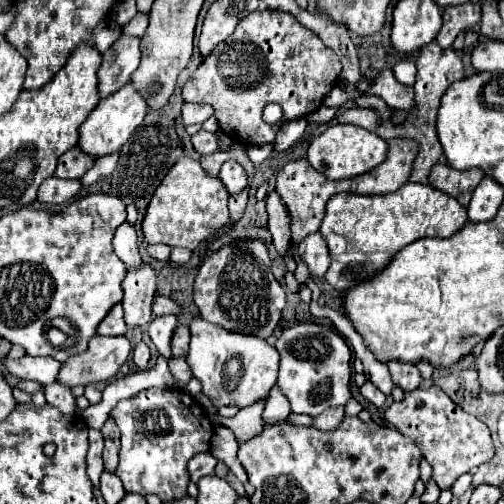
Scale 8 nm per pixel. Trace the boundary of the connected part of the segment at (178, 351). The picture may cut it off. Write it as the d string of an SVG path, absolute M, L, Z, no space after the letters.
M178 325L172 337L172 355L180 357L188 353L188 341L190 341L190 329L186 325Z

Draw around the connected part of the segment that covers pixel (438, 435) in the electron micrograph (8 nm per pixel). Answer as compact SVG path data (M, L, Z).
M436 385L428 389L414 389L412 393L406 393L402 403L392 403L386 409L386 421L394 425L402 435L416 441L424 453L424 459L432 465L436 485L440 489L451 487L453 495L457 497L463 495L471 485L472 475L468 471L490 461L494 455L490 429L474 415L462 411L462 407L456 405Z

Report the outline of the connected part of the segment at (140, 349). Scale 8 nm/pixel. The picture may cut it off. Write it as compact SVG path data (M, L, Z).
M138 341L134 347L134 363L138 369L146 369L148 361L150 361L150 349L144 341Z

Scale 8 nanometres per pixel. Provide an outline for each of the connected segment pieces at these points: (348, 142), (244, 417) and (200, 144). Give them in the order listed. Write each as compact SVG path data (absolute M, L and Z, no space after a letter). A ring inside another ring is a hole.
M330 125L322 135L318 135L308 149L308 161L310 165L326 175L328 179L350 179L362 173L368 173L376 165L380 165L386 159L388 145L378 135L356 127L356 125Z
M260 403L250 405L246 409L240 409L240 413L234 419L224 419L224 425L234 431L238 443L246 441L250 437L256 437L256 433L260 433L264 429L262 411L264 411L264 405L260 405Z
M200 129L196 135L192 135L192 145L200 155L208 155L218 149L218 137L216 137L216 133Z

